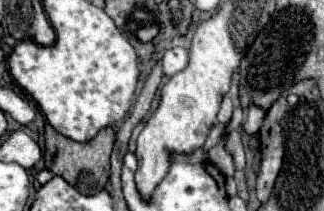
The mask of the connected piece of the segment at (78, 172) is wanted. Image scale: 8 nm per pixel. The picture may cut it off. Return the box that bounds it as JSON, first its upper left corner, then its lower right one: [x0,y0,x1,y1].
[45,124,115,194]

